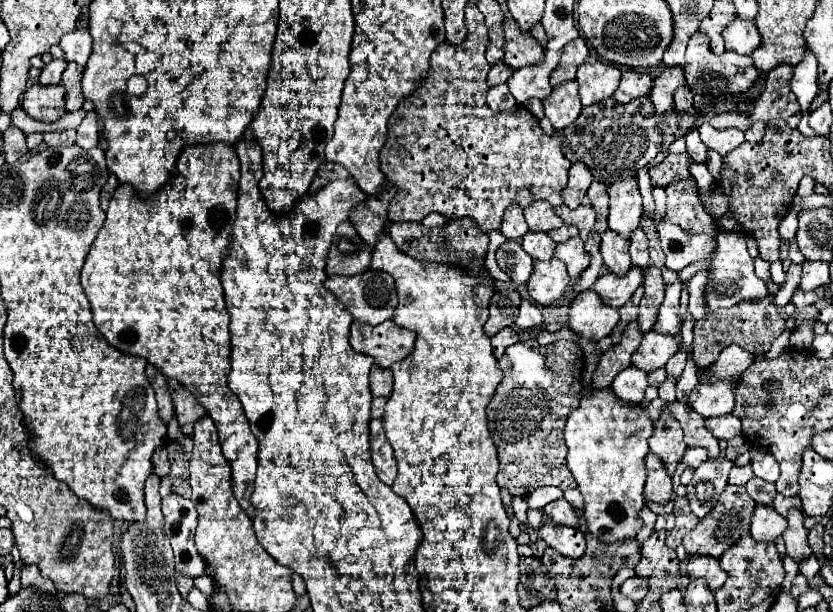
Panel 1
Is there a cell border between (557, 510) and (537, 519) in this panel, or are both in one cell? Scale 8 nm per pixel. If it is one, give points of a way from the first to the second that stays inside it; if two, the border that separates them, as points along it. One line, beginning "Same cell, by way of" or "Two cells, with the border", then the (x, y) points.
Two cells, with the border (543, 509), (543, 512), (553, 522), (579, 529)

